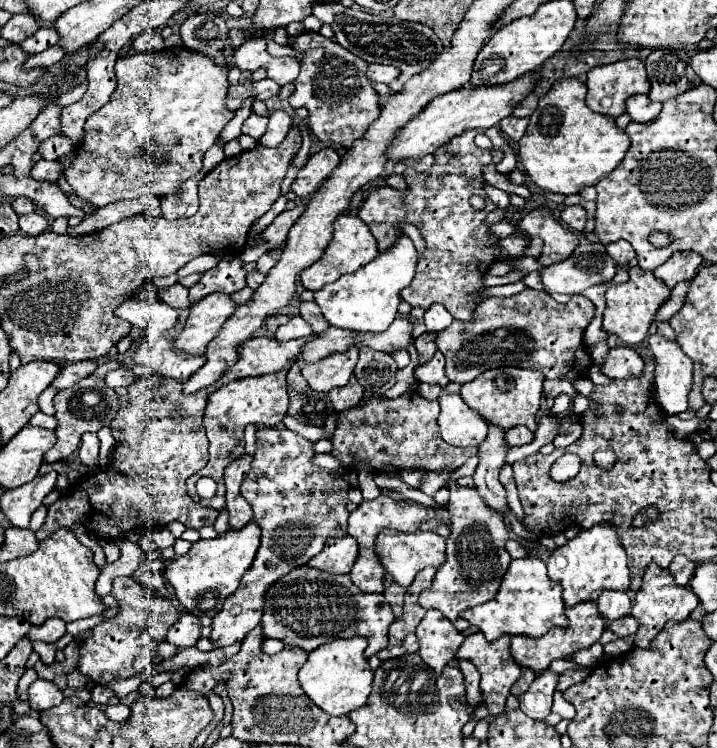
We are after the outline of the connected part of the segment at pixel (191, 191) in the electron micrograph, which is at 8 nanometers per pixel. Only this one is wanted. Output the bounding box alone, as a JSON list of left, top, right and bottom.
[160,172,204,220]

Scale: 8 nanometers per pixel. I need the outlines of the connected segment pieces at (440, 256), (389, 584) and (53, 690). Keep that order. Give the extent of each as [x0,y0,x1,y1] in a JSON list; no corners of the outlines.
[[358,130,530,320],[384,576,406,618],[30,680,64,710]]

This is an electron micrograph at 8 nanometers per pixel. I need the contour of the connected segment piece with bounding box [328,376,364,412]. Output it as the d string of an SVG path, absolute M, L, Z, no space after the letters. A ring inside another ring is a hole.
M352 376L350 382L346 384L346 388L334 388L334 390L328 392L328 396L330 396L332 404L334 404L334 410L336 412L344 412L344 410L350 410L350 408L358 406L358 402L364 396L364 388Z

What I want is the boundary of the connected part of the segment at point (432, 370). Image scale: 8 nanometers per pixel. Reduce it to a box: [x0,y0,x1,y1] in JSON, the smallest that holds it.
[414,352,450,388]

